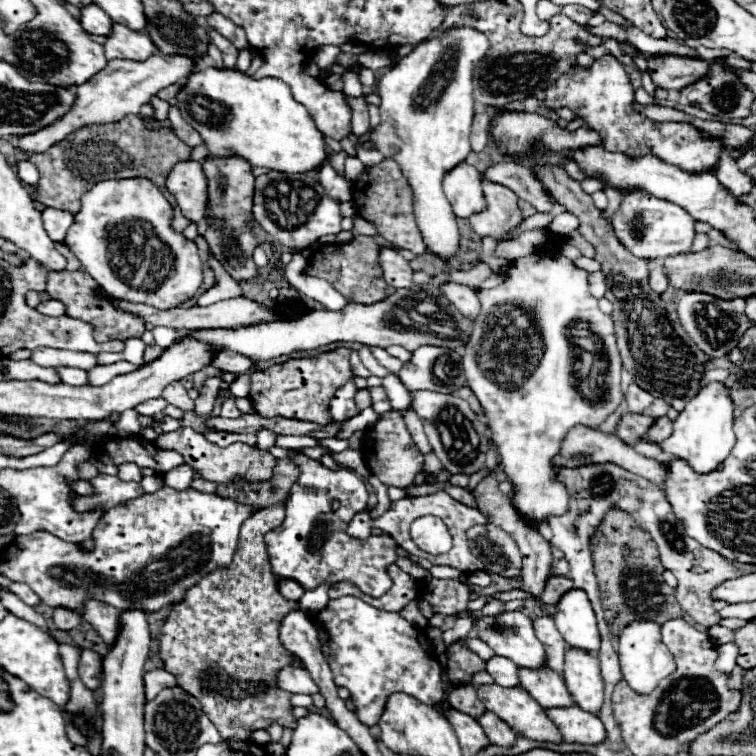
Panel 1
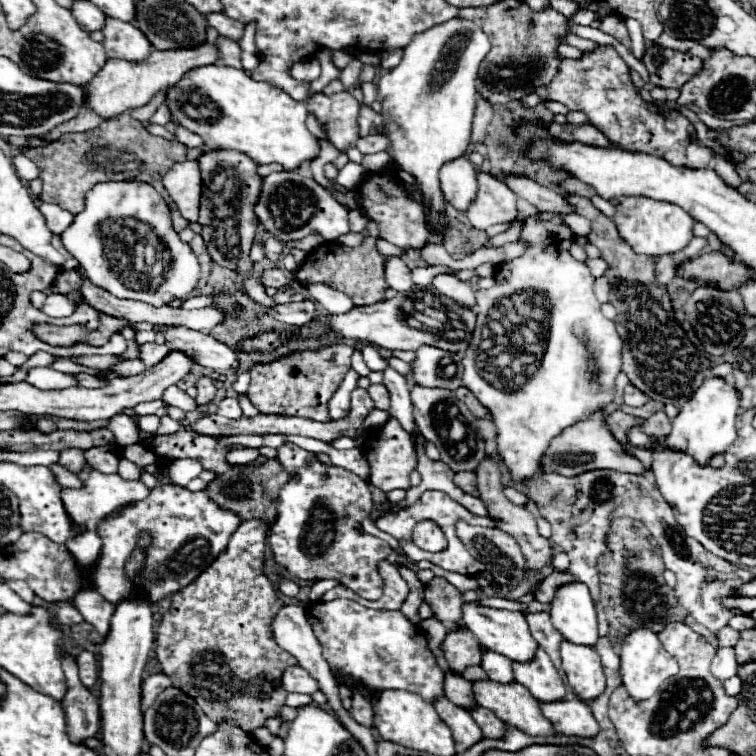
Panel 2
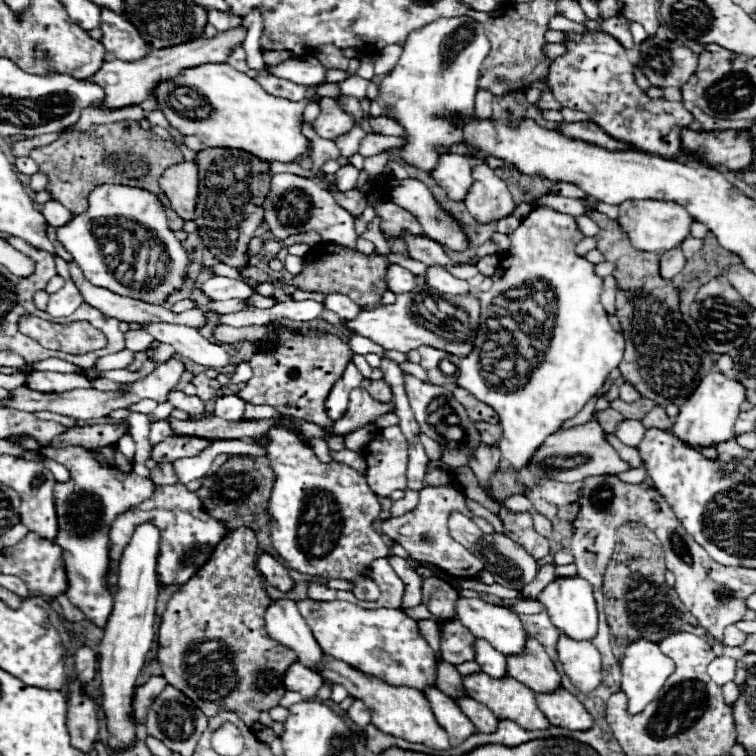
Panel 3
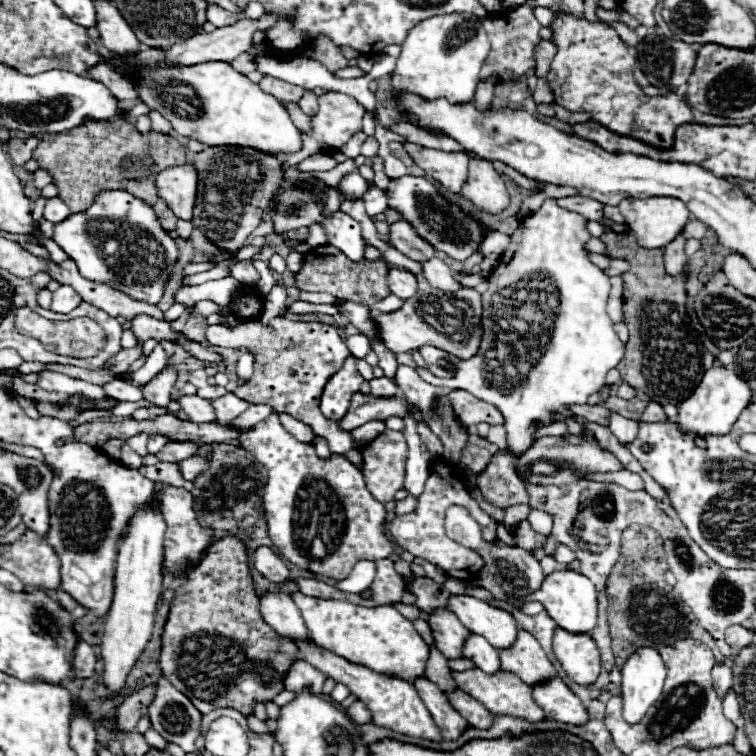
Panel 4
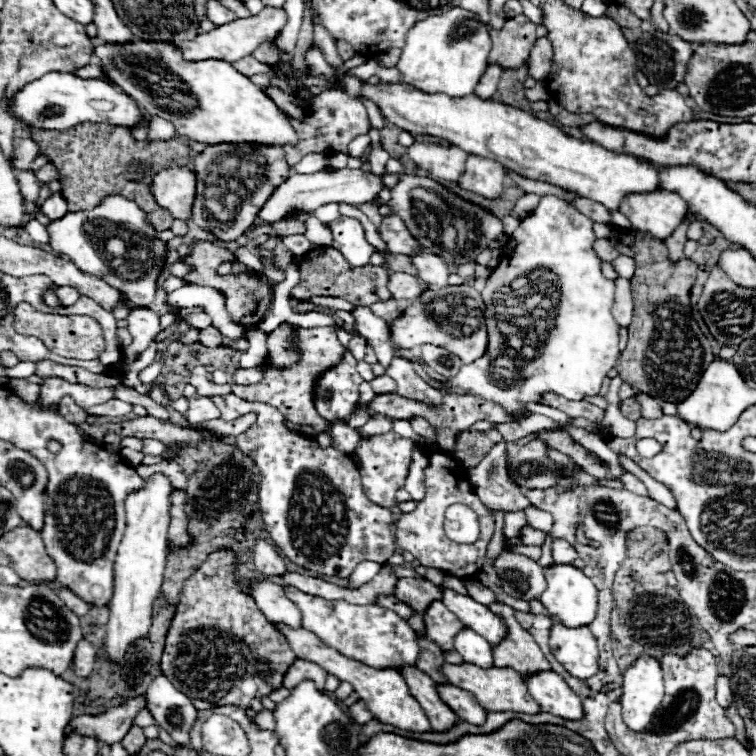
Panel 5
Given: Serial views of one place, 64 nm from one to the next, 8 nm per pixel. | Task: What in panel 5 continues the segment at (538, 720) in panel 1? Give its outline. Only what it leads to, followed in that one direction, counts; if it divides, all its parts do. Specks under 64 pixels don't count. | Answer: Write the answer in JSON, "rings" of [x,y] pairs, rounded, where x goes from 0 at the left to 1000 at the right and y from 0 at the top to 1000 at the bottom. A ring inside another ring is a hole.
{"rings":[[[587,878],[587,892],[593,894],[595,905],[627,918],[630,926],[635,929],[635,934],[643,937],[646,942],[693,942],[693,944],[712,944],[714,942],[709,926],[696,913],[696,902],[677,884],[640,886],[627,878],[614,878],[614,881]]]}

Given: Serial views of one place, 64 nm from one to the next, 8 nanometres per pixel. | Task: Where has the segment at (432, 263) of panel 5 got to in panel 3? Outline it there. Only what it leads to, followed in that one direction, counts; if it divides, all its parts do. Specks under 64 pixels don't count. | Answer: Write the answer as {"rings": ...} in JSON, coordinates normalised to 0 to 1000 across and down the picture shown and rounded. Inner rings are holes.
{"rings":[[[569,352],[566,354],[566,378],[585,389],[619,389],[622,376],[616,370],[601,368],[587,352]]]}

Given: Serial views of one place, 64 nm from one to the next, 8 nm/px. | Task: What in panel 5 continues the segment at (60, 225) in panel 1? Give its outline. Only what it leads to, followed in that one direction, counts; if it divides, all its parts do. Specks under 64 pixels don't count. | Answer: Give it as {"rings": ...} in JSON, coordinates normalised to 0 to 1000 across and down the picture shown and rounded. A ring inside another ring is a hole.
{"rings":[[[69,257],[69,259],[58,267],[56,280],[58,280],[66,291],[77,291],[77,288],[82,288],[82,286],[90,280],[87,265],[85,265],[79,257]]]}

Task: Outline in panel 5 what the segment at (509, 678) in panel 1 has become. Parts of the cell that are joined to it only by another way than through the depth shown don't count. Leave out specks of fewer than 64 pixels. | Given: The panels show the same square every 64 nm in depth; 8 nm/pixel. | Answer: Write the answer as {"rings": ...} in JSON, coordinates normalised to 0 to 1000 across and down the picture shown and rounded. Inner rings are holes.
{"rings":[[[614,831],[603,841],[603,862],[622,878],[630,878],[635,884],[651,884],[653,868],[651,868],[651,852],[643,849],[638,841],[624,836],[622,831]]]}

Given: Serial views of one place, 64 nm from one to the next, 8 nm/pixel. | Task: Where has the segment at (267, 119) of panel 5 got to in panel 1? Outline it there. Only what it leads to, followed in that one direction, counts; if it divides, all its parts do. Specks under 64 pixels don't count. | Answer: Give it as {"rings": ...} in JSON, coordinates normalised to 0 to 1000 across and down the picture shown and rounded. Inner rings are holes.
{"rings":[[[272,90],[249,103],[246,114],[235,122],[233,135],[241,143],[243,156],[262,172],[280,206],[320,206],[333,220],[384,230],[413,228],[431,214],[431,188],[426,175],[418,169],[410,148],[386,130],[381,111],[368,103],[336,106],[312,93]]]}

